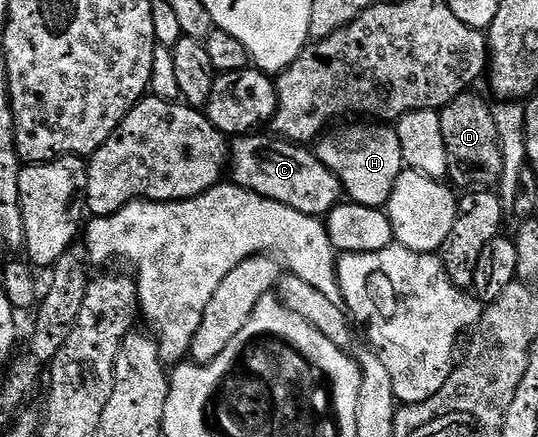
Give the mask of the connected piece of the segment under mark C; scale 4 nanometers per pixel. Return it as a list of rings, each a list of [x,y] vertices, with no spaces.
[[[240,135],[230,145],[230,181],[246,191],[262,195],[274,203],[294,207],[302,215],[323,218],[342,200],[340,181],[311,148],[296,145],[275,135]]]

